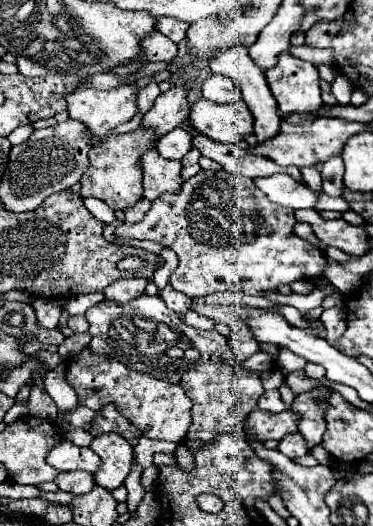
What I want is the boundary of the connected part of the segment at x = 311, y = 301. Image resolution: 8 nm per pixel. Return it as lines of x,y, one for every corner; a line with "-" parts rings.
328,283
328,286
323,290
314,288
310,294
294,294
292,292
288,296
284,296
280,292
262,292
262,296
268,298
268,300
272,300
272,302
276,302
276,304
288,304
288,306
294,306
296,310
300,310
300,312
308,312
308,310
320,306
328,294
335,292
336,288

